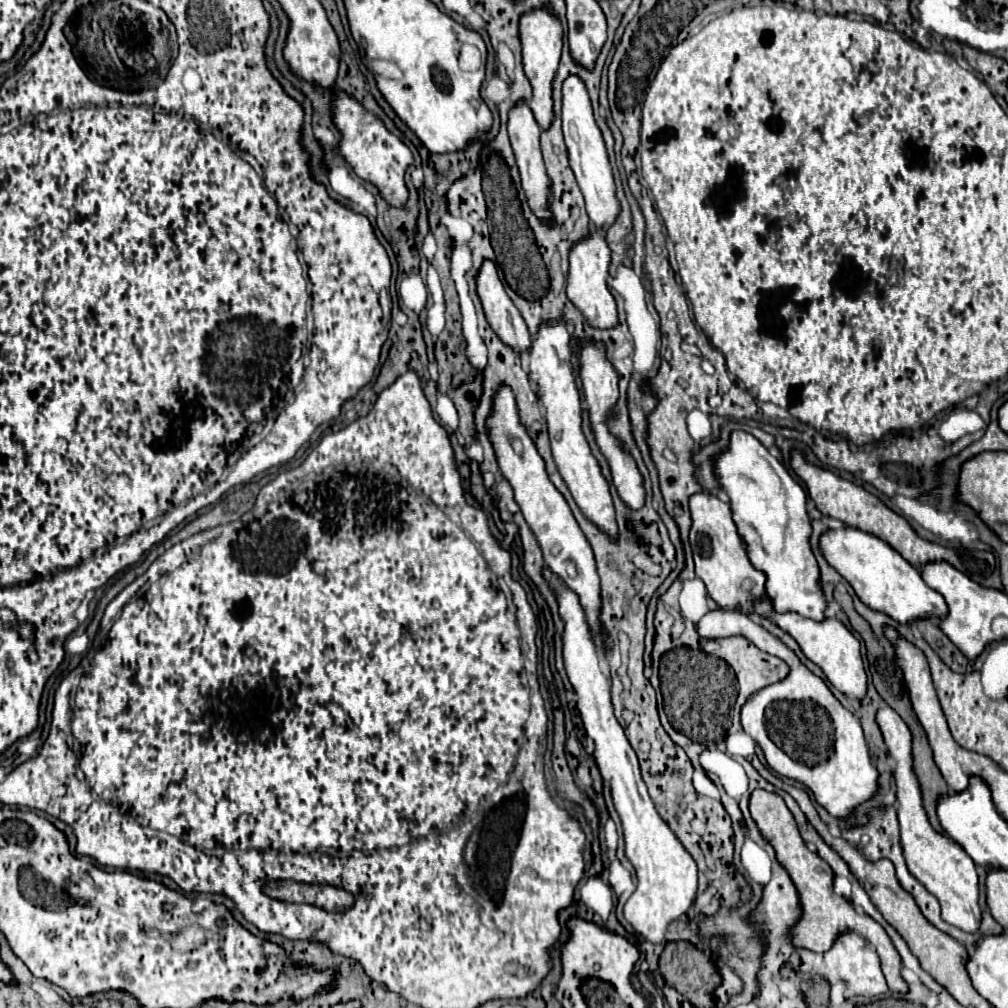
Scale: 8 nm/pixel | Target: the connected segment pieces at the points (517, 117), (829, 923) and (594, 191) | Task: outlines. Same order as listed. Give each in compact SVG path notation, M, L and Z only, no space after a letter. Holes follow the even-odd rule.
M524 98L518 100L508 112L508 136L510 136L510 142L512 142L512 150L516 154L516 162L518 162L518 168L520 168L520 178L522 178L524 192L528 194L528 202L532 202L532 210L536 210L536 214L548 216L548 212L544 208L544 202L548 200L550 182L548 182L544 162L542 162L542 156L540 156L540 144L538 144L540 126L538 126L538 122L536 122L536 118L534 118L534 114L528 108L528 102Z
M752 790L750 794L750 802L748 808L752 810L752 820L756 822L760 834L764 836L764 840L768 840L776 852L778 862L786 868L788 876L792 878L796 890L798 890L798 904L800 904L800 918L790 926L788 934L790 934L790 944L794 948L806 948L812 952L824 952L832 946L832 940L838 932L852 928L858 934L862 934L878 952L880 958L880 968L882 974L886 978L886 984L890 988L890 992L906 992L908 986L900 976L900 956L894 948L894 944L890 942L888 934L884 932L884 928L870 918L868 914L860 914L844 896L838 896L834 892L834 874L830 870L830 866L818 858L816 854L812 854L804 840L800 838L800 832L796 828L796 822L792 812L788 810L782 796L776 792L766 792L766 790ZM816 868L822 868L822 872L818 872Z
M568 76L562 82L562 132L564 132L564 144L568 150L570 168L586 200L586 212L590 220L594 222L594 226L608 228L616 220L620 206L614 194L614 178L612 178L612 168L610 168L608 154L604 148L604 140L594 122L590 96L580 76Z

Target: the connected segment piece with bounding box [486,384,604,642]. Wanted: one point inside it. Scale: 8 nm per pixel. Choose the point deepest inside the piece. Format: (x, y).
(567, 553)

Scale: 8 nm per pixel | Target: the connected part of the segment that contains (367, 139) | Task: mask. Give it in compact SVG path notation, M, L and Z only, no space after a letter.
M340 94L334 102L334 122L342 132L340 140L340 154L346 158L346 162L354 168L354 172L364 178L366 182L372 182L378 186L380 194L386 198L392 206L402 206L408 198L408 188L404 184L404 172L412 164L412 152L408 146L404 146L394 134L390 134L380 120L374 120L372 124L364 124L364 108L350 96Z

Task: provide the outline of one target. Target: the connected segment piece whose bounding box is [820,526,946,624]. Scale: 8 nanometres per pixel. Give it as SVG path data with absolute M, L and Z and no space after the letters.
M850 526L826 530L820 536L820 552L826 562L842 578L846 578L856 596L866 606L892 616L900 624L908 624L918 618L940 618L946 614L946 602L942 594L926 586L926 582L920 578L920 572L908 564L894 548L868 532Z

